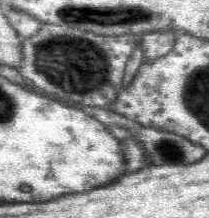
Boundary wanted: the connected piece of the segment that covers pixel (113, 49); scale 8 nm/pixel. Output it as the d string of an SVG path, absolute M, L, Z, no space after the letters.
M45 22L33 37L21 43L19 75L45 93L82 105L105 108L121 89L125 63L137 46L138 36L103 37L69 26Z

